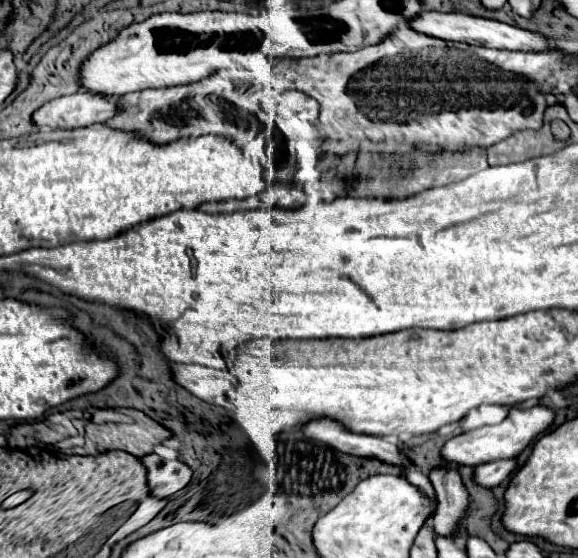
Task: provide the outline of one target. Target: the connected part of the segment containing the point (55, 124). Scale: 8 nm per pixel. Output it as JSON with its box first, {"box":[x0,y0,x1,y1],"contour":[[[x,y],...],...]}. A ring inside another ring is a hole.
{"box":[33,92,117,130],"contour":[[[75,92],[57,100],[45,102],[45,106],[33,112],[33,124],[37,128],[47,126],[51,130],[73,130],[95,122],[105,122],[117,112],[115,104],[107,96]]]}

